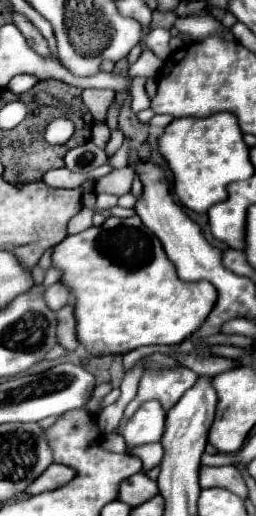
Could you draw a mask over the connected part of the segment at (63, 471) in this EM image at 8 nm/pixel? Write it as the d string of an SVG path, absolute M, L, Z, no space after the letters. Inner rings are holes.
M51 464L37 480L33 480L33 484L29 484L25 488L25 494L35 496L35 494L47 492L47 490L55 490L55 488L67 484L73 476L75 476L75 472L71 468L61 466L61 464Z

